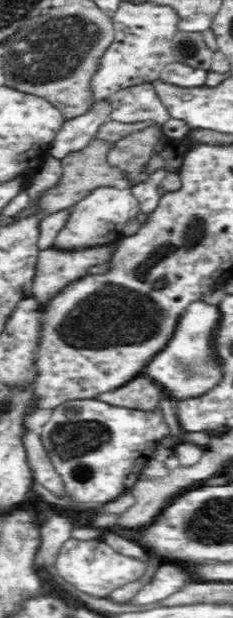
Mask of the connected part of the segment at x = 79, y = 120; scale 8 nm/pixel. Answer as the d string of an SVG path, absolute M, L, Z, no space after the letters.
M103 101L78 117L66 120L59 134L51 141L47 153L62 160L67 155L88 147L97 134L97 128L110 119L110 111L111 102Z

